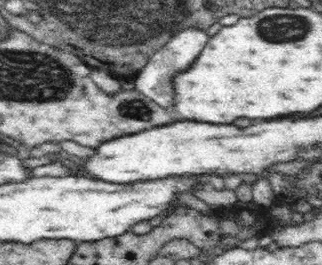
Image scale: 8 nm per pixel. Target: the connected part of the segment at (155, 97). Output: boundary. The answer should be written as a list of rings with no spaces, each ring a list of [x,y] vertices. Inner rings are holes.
[[[199,27],[182,28],[176,34],[172,34],[162,48],[158,49],[154,56],[150,56],[150,60],[147,60],[147,63],[132,77],[135,89],[163,108],[172,106],[173,104],[170,104],[170,76],[174,76],[174,72],[178,72],[178,68],[186,68],[186,64],[192,64],[194,58],[206,46],[208,38],[210,38],[208,32]]]

